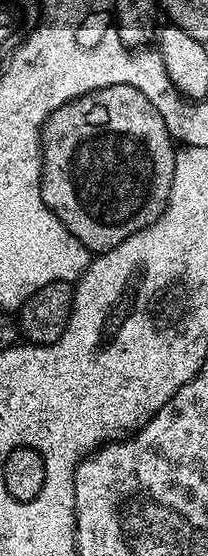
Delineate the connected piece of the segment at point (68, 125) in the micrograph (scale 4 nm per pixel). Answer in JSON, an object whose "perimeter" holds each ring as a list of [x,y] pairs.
{"perimeter":[[[125,83],[114,86],[104,86],[103,89],[93,90],[83,97],[75,97],[67,101],[60,108],[55,109],[46,118],[46,124],[42,127],[42,198],[48,208],[58,217],[67,231],[75,237],[81,245],[85,245],[91,254],[97,255],[116,247],[124,239],[132,234],[140,232],[146,226],[153,223],[166,208],[166,200],[170,198],[172,187],[172,175],[174,174],[175,142],[170,136],[168,121],[161,112],[139,90]]]}

